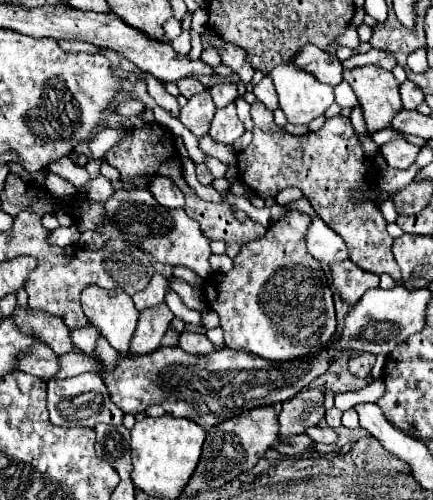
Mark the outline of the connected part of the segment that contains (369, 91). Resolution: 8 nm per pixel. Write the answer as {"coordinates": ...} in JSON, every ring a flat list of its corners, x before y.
{"coordinates":[[366,65,366,67,356,67,356,69,344,69,344,79,350,83,350,87,354,89,354,93,362,105,366,131,376,133,380,129,390,127,394,115,402,109,402,99,400,99,400,91,398,91,400,85,394,79,392,71,386,71,378,65]]}

